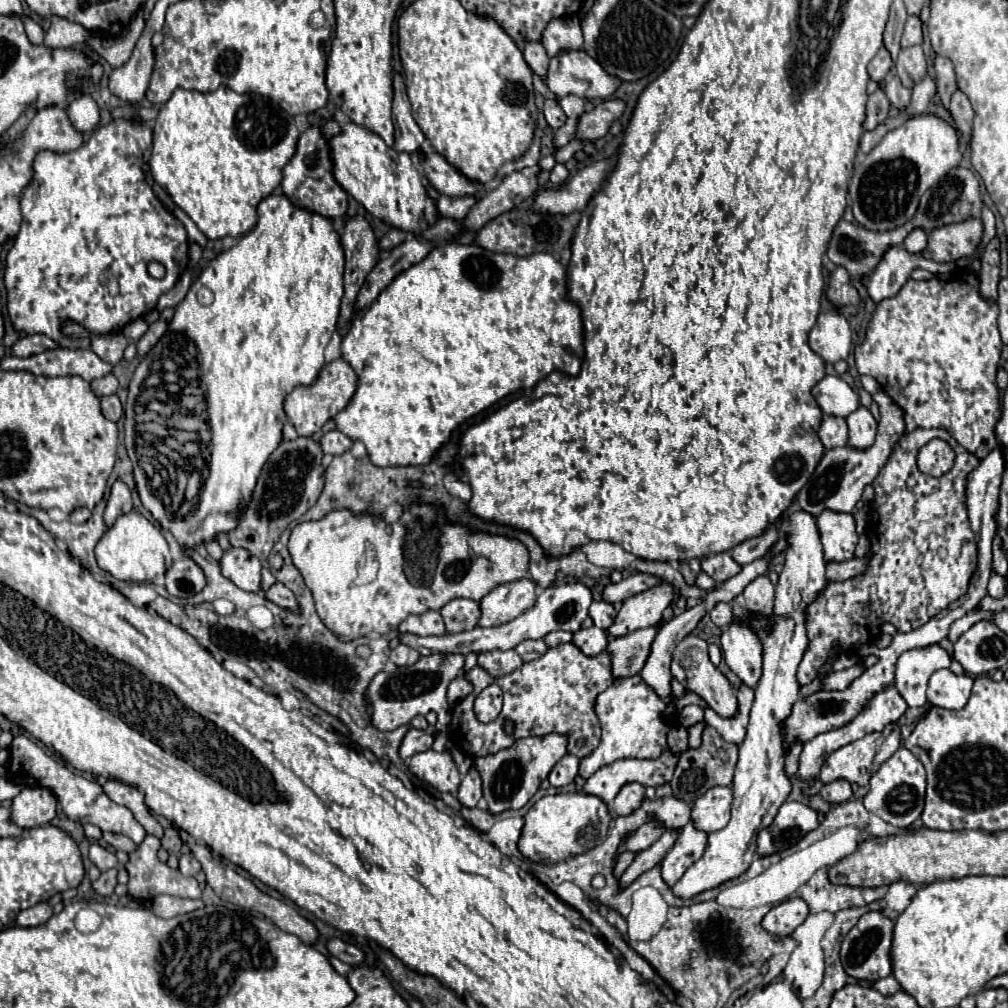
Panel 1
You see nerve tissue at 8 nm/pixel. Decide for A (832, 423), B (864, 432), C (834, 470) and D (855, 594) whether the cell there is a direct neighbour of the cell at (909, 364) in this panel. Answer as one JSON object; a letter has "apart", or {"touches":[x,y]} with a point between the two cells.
{"A":"apart","B":"apart","C":{"touches":[898,405]},"D":{"touches":[951,436]}}

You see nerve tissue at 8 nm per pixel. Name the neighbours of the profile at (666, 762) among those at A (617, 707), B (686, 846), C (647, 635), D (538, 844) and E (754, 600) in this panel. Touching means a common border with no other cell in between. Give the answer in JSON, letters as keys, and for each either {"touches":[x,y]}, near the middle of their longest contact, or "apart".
{"A":{"touches":[626,758]},"B":"apart","C":"apart","D":{"touches":[594,795]},"E":"apart"}

